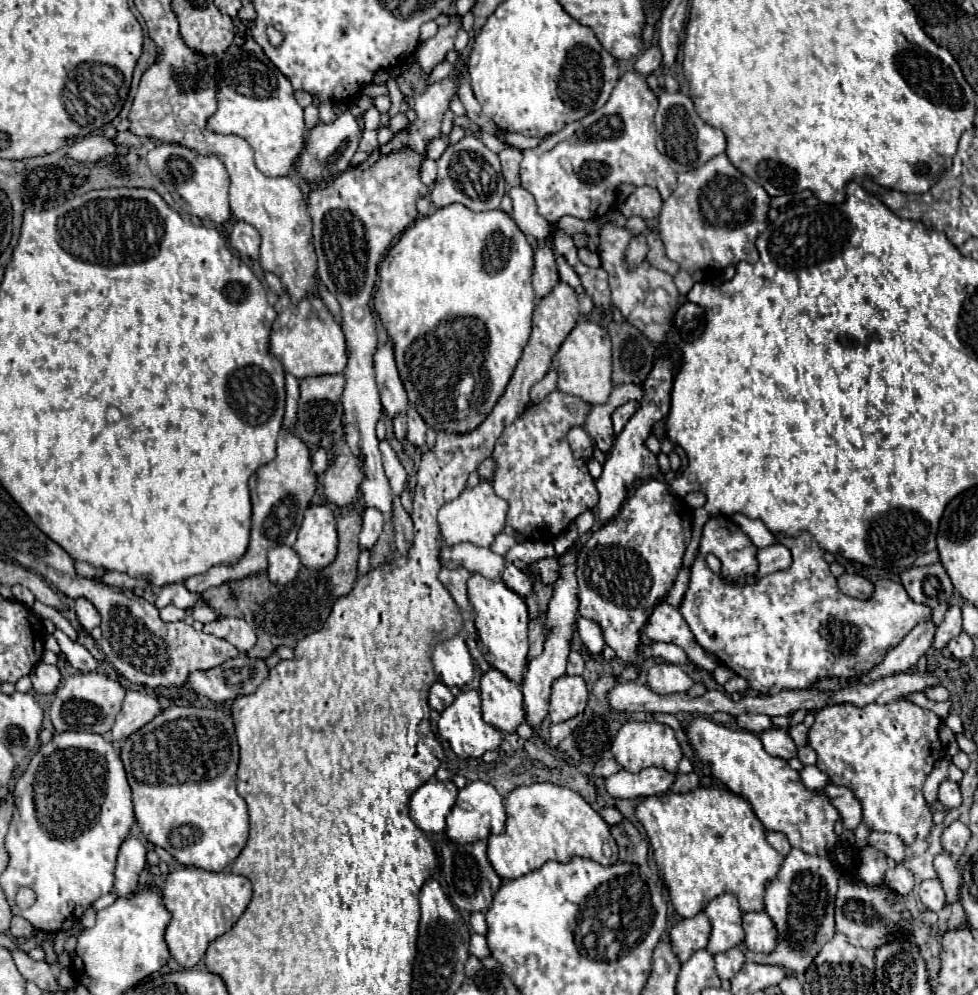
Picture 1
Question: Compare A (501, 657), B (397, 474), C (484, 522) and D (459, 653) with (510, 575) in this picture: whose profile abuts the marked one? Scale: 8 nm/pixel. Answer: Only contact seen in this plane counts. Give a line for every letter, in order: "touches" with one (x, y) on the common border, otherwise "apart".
A: touches (512, 589)
B: apart
C: apart
D: apart

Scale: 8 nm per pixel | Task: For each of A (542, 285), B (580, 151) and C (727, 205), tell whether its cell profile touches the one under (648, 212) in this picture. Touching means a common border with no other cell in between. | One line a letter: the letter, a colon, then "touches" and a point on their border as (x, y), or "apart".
A: apart
B: touches (654, 188)
C: touches (660, 210)

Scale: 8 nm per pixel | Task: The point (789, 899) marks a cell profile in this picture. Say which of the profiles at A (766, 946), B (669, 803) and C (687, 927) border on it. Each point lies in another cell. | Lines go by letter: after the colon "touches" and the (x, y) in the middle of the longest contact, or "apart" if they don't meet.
A: touches (777, 936)
B: touches (769, 882)
C: apart

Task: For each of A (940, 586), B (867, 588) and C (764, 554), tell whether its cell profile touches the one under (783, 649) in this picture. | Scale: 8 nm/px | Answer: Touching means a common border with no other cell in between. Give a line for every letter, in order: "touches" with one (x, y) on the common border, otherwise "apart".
A: touches (910, 596)
B: touches (854, 597)
C: touches (758, 567)

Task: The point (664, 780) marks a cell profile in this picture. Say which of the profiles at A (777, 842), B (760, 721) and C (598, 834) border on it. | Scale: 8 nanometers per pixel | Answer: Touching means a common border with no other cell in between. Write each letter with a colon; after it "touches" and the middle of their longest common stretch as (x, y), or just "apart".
A: apart
B: apart
C: apart

